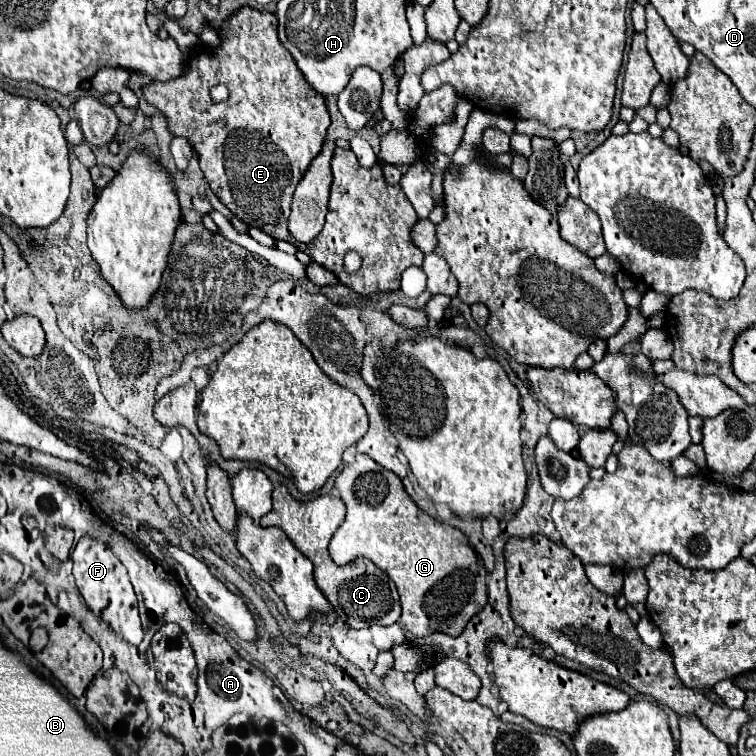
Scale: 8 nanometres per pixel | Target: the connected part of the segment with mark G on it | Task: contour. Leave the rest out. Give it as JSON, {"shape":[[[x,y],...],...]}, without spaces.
{"shape":[[[358,454],[356,460],[340,472],[336,478],[336,492],[344,500],[348,512],[342,526],[336,530],[336,534],[330,540],[330,556],[338,566],[350,564],[356,556],[370,558],[380,570],[384,570],[396,584],[402,604],[402,624],[404,628],[422,638],[430,636],[432,632],[444,632],[448,636],[460,636],[464,632],[468,620],[484,608],[488,602],[488,588],[486,588],[486,570],[482,564],[482,558],[478,552],[470,546],[464,532],[458,528],[452,528],[450,524],[438,522],[432,516],[428,516],[424,510],[418,508],[418,504],[406,494],[402,480],[376,464],[370,456]]]}

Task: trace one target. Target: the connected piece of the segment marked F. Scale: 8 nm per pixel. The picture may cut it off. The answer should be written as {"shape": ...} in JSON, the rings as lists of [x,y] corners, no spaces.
{"shape":[[[82,536],[78,544],[74,546],[70,558],[74,560],[74,578],[80,594],[84,596],[88,608],[100,616],[106,624],[112,626],[116,634],[120,634],[124,640],[128,640],[132,646],[138,646],[142,642],[142,626],[138,616],[138,600],[134,594],[134,588],[128,580],[128,572],[124,564],[112,554],[112,550],[90,536]]]}

